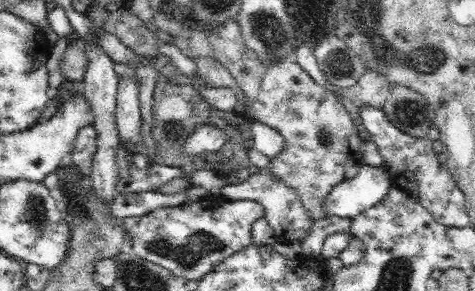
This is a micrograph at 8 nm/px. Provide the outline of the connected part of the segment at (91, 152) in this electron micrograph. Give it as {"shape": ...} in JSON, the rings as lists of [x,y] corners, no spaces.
{"shape":[[[89,124],[85,128],[81,128],[76,136],[74,150],[69,157],[70,165],[87,179],[91,174],[91,167],[93,167],[98,148],[96,138],[97,133],[93,125]]]}

